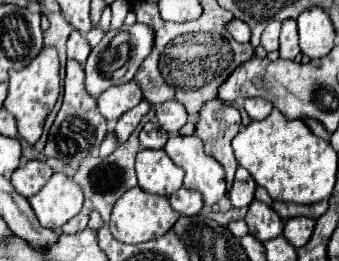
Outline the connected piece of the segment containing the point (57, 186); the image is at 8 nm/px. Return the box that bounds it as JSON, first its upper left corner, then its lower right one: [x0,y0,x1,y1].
[30,174,84,230]

